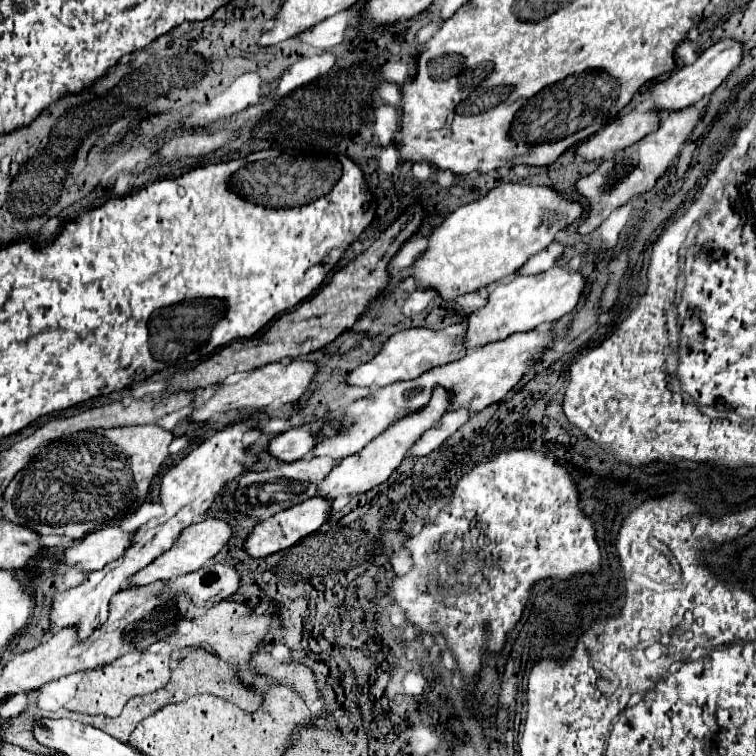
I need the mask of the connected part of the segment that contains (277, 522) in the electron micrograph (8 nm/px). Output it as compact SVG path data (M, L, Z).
M311 497L287 511L281 511L265 521L261 521L255 531L247 537L245 541L245 549L251 557L265 557L265 555L271 555L275 551L281 551L281 549L287 549L291 545L295 545L299 539L307 537L309 533L317 531L325 521L329 521L331 517L331 501L327 501L327 497Z

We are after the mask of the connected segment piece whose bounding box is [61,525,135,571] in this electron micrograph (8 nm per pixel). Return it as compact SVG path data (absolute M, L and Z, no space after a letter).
M121 525L99 529L67 547L61 559L83 571L103 569L103 565L115 561L115 557L121 557L127 551L131 537L135 537L135 531L127 531Z

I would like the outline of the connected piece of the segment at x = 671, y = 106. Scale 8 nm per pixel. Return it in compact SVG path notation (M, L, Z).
M725 39L725 41L719 41L719 43L711 45L709 49L705 49L695 63L675 69L671 77L667 77L665 81L661 81L653 87L653 91L651 91L653 107L667 109L667 111L679 111L679 109L685 109L689 105L699 103L705 95L711 95L729 77L729 73L741 65L741 61L743 61L741 47L743 45L739 45L739 41Z

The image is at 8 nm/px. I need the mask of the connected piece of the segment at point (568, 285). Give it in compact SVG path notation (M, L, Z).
M555 265L539 275L515 275L509 283L499 283L495 291L491 291L487 305L467 317L469 329L465 333L465 345L471 349L491 341L507 339L511 333L531 331L543 323L553 323L575 309L587 285L589 279L581 269L569 271L565 265Z

